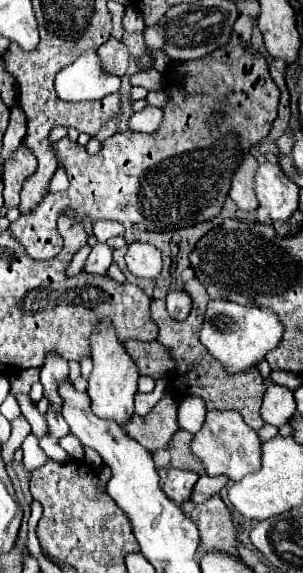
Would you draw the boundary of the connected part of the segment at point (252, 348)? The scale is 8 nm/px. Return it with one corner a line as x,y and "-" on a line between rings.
210,301
200,329
202,345
214,353
214,357
220,359
230,373
258,365
258,361
280,343
280,337
282,325
272,311
262,307
244,307
232,301

